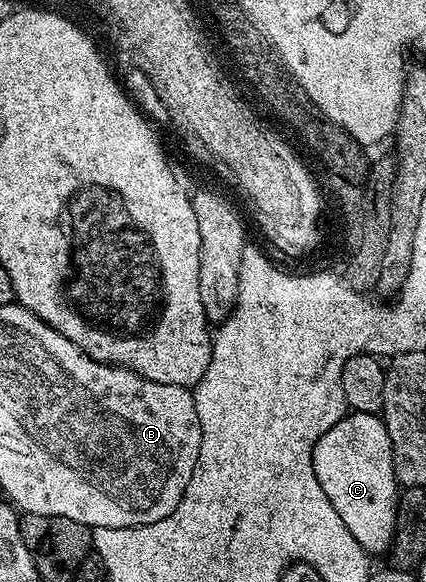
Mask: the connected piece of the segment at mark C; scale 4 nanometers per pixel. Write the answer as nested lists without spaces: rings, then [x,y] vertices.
[[[346,412],[343,419],[339,419],[339,423],[335,423],[335,427],[331,427],[331,431],[327,431],[315,443],[313,448],[313,466],[315,467],[315,479],[319,479],[319,487],[323,487],[323,495],[327,495],[327,499],[331,499],[331,507],[335,507],[339,519],[343,519],[343,524],[347,526],[347,531],[351,531],[351,535],[355,535],[355,540],[359,542],[359,547],[363,547],[366,553],[376,555],[376,553],[384,554],[386,550],[392,546],[395,540],[395,523],[397,522],[397,498],[399,496],[399,486],[397,484],[397,476],[393,470],[393,448],[389,439],[389,432],[385,423],[373,414]]]

